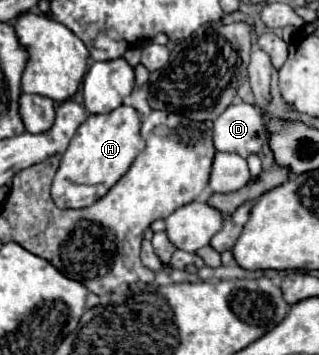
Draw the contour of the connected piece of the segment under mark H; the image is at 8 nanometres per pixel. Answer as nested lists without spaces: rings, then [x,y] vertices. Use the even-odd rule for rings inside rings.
[[[120,106],[110,114],[90,114],[60,158],[60,168],[52,182],[52,200],[58,208],[86,208],[94,204],[128,172],[142,148],[140,116],[132,106]]]

